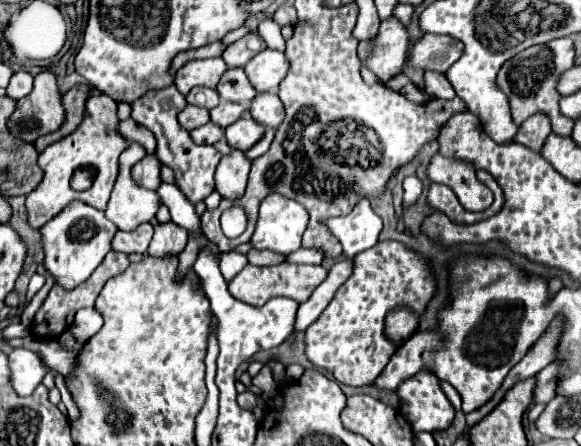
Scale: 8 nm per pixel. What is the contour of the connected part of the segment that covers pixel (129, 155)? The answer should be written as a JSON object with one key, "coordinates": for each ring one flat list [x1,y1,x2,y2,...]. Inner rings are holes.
{"coordinates":[[131,142,119,158,119,176,111,192,111,200,107,204,105,216,119,228,119,230,133,230,143,222,149,222,159,206,159,196,151,190,137,186,131,180,131,166,145,158,147,152,141,144]]}

